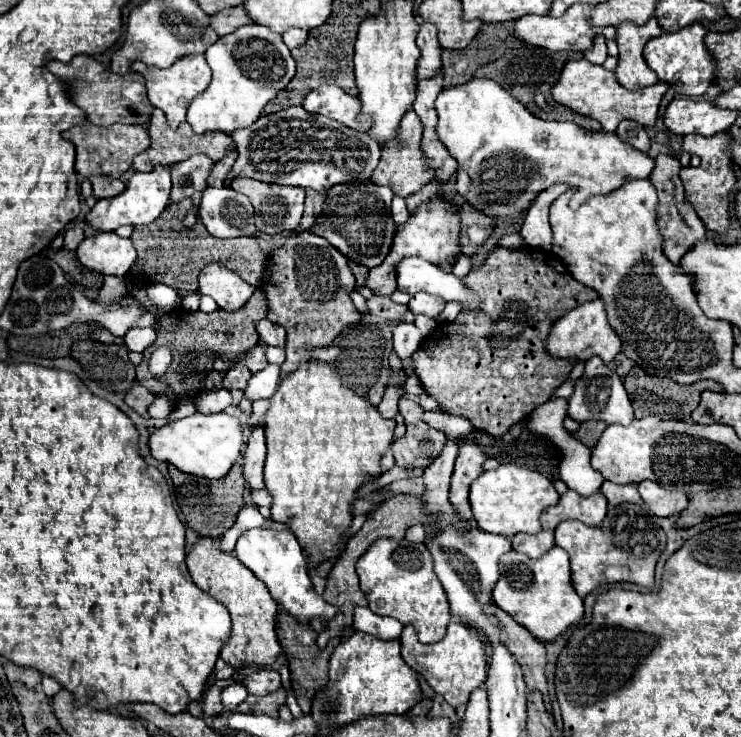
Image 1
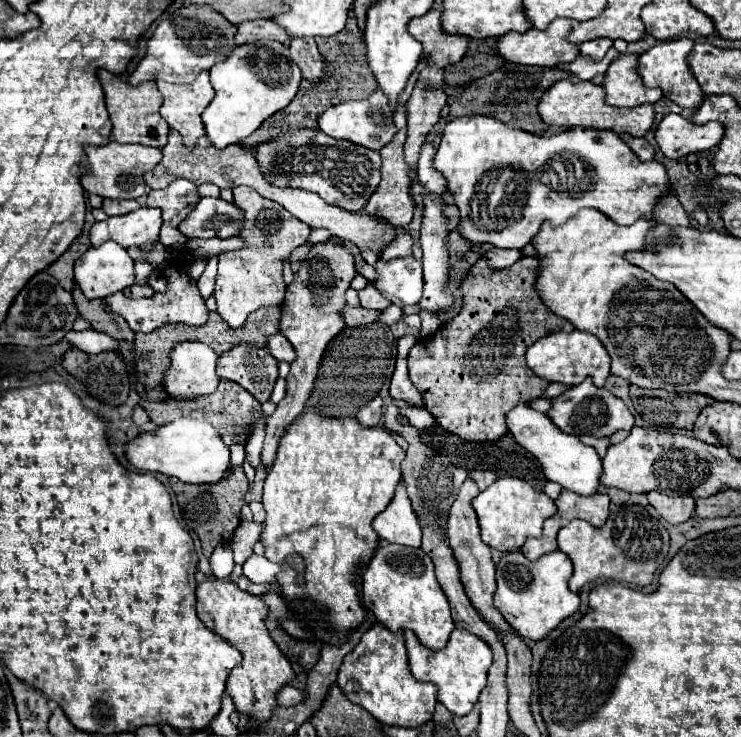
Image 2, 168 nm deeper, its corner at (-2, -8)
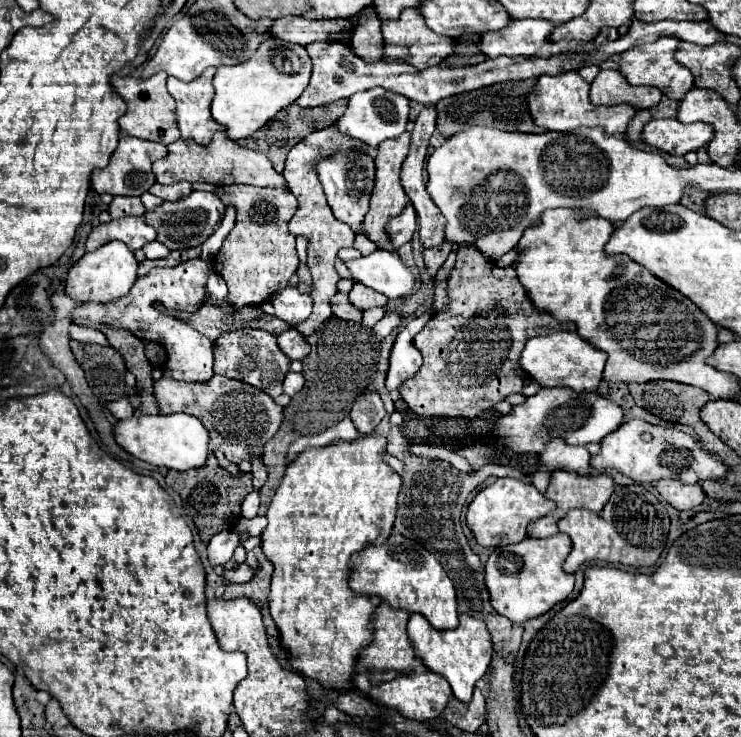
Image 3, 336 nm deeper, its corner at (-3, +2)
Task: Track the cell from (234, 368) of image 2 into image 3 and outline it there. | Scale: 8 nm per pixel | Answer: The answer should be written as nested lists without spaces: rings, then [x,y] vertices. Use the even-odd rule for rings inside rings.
[[[255,328],[225,332],[221,338],[215,340],[213,350],[215,350],[215,374],[261,388],[273,398],[283,394],[283,378],[289,372],[291,360],[281,352],[281,348],[277,346],[277,338],[273,334]]]

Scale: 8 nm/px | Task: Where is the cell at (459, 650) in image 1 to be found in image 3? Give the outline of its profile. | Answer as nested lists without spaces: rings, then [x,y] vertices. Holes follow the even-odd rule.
[[[415,612],[409,618],[407,632],[415,644],[417,656],[425,662],[425,666],[431,668],[433,672],[441,674],[443,678],[447,678],[447,682],[451,684],[453,696],[467,704],[471,700],[475,682],[485,676],[485,672],[491,664],[491,658],[493,658],[493,642],[491,642],[489,630],[485,628],[485,622],[477,620],[469,614],[459,614],[459,626],[455,630],[435,630],[427,622],[425,616]]]

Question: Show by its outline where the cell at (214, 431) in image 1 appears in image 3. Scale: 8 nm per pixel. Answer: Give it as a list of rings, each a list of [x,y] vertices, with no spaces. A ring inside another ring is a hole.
[[[157,414],[157,416],[133,416],[121,420],[113,426],[115,442],[133,454],[135,458],[149,462],[159,468],[173,470],[191,470],[205,464],[209,454],[209,432],[205,426],[191,414]]]

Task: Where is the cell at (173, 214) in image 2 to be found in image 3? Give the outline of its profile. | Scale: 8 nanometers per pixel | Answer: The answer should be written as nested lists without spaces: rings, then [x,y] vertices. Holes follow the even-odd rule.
[[[177,182],[177,184],[171,184],[171,186],[161,186],[161,184],[153,184],[149,188],[151,194],[163,198],[163,200],[179,200],[179,198],[185,198],[191,194],[191,184],[189,182]]]

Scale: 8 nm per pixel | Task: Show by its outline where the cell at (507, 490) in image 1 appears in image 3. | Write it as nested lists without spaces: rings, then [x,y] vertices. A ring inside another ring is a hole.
[[[499,478],[495,484],[481,490],[467,508],[467,526],[471,528],[475,540],[483,548],[507,546],[527,538],[527,524],[535,518],[543,518],[555,508],[533,484],[523,484],[515,478]]]

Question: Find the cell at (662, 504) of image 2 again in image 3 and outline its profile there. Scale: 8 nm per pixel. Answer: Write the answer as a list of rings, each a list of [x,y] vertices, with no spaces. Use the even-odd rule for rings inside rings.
[[[663,478],[663,480],[655,482],[655,488],[663,496],[663,500],[669,502],[677,510],[697,508],[705,498],[705,492],[701,490],[701,484],[683,484],[681,480]]]

